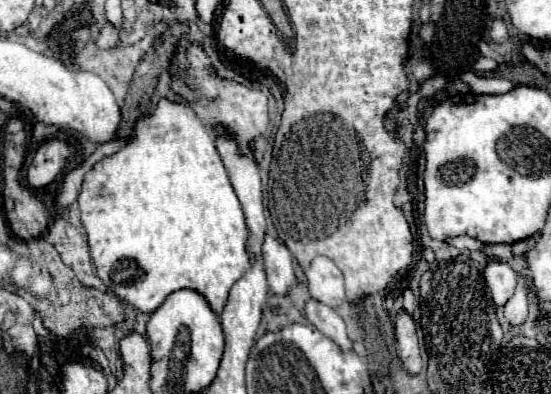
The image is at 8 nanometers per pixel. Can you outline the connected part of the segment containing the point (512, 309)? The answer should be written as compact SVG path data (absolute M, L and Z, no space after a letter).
M519 277L517 281L517 291L515 295L509 299L509 303L505 305L505 319L511 325L521 325L529 315L529 303L527 303L527 293L525 293L525 285L523 279Z

